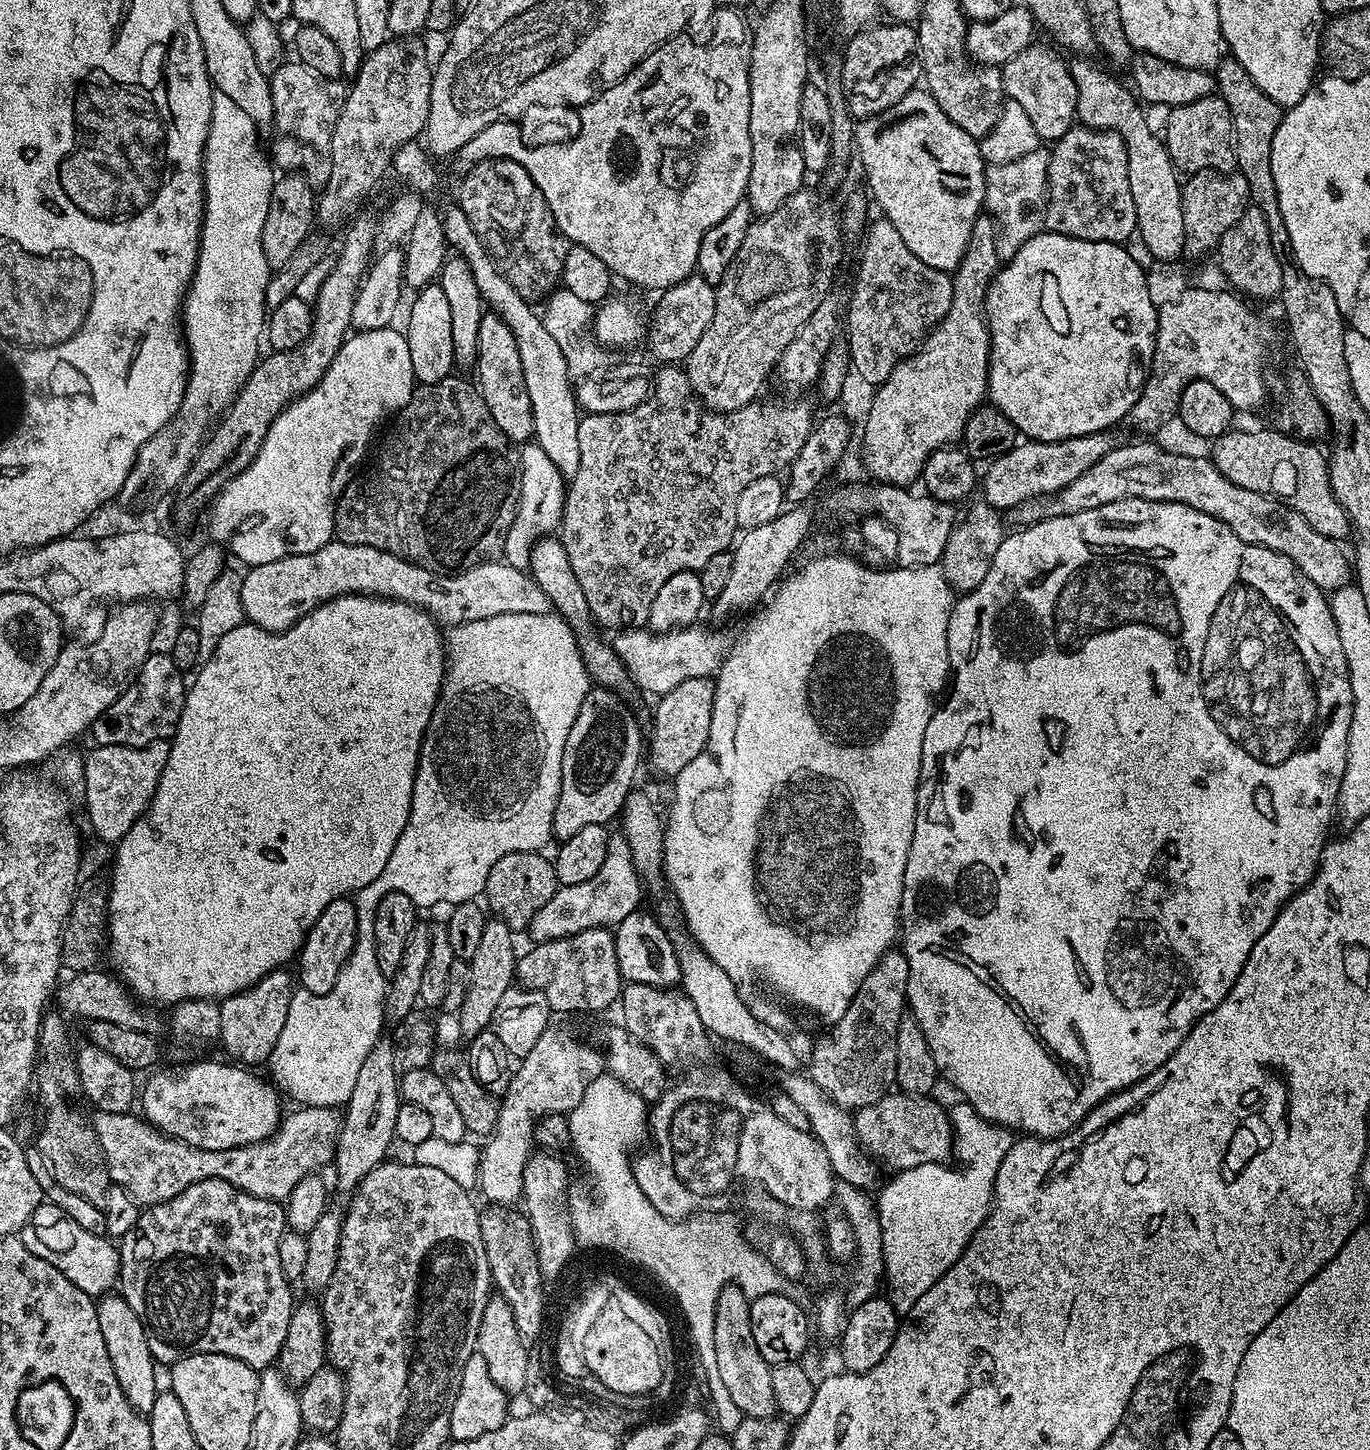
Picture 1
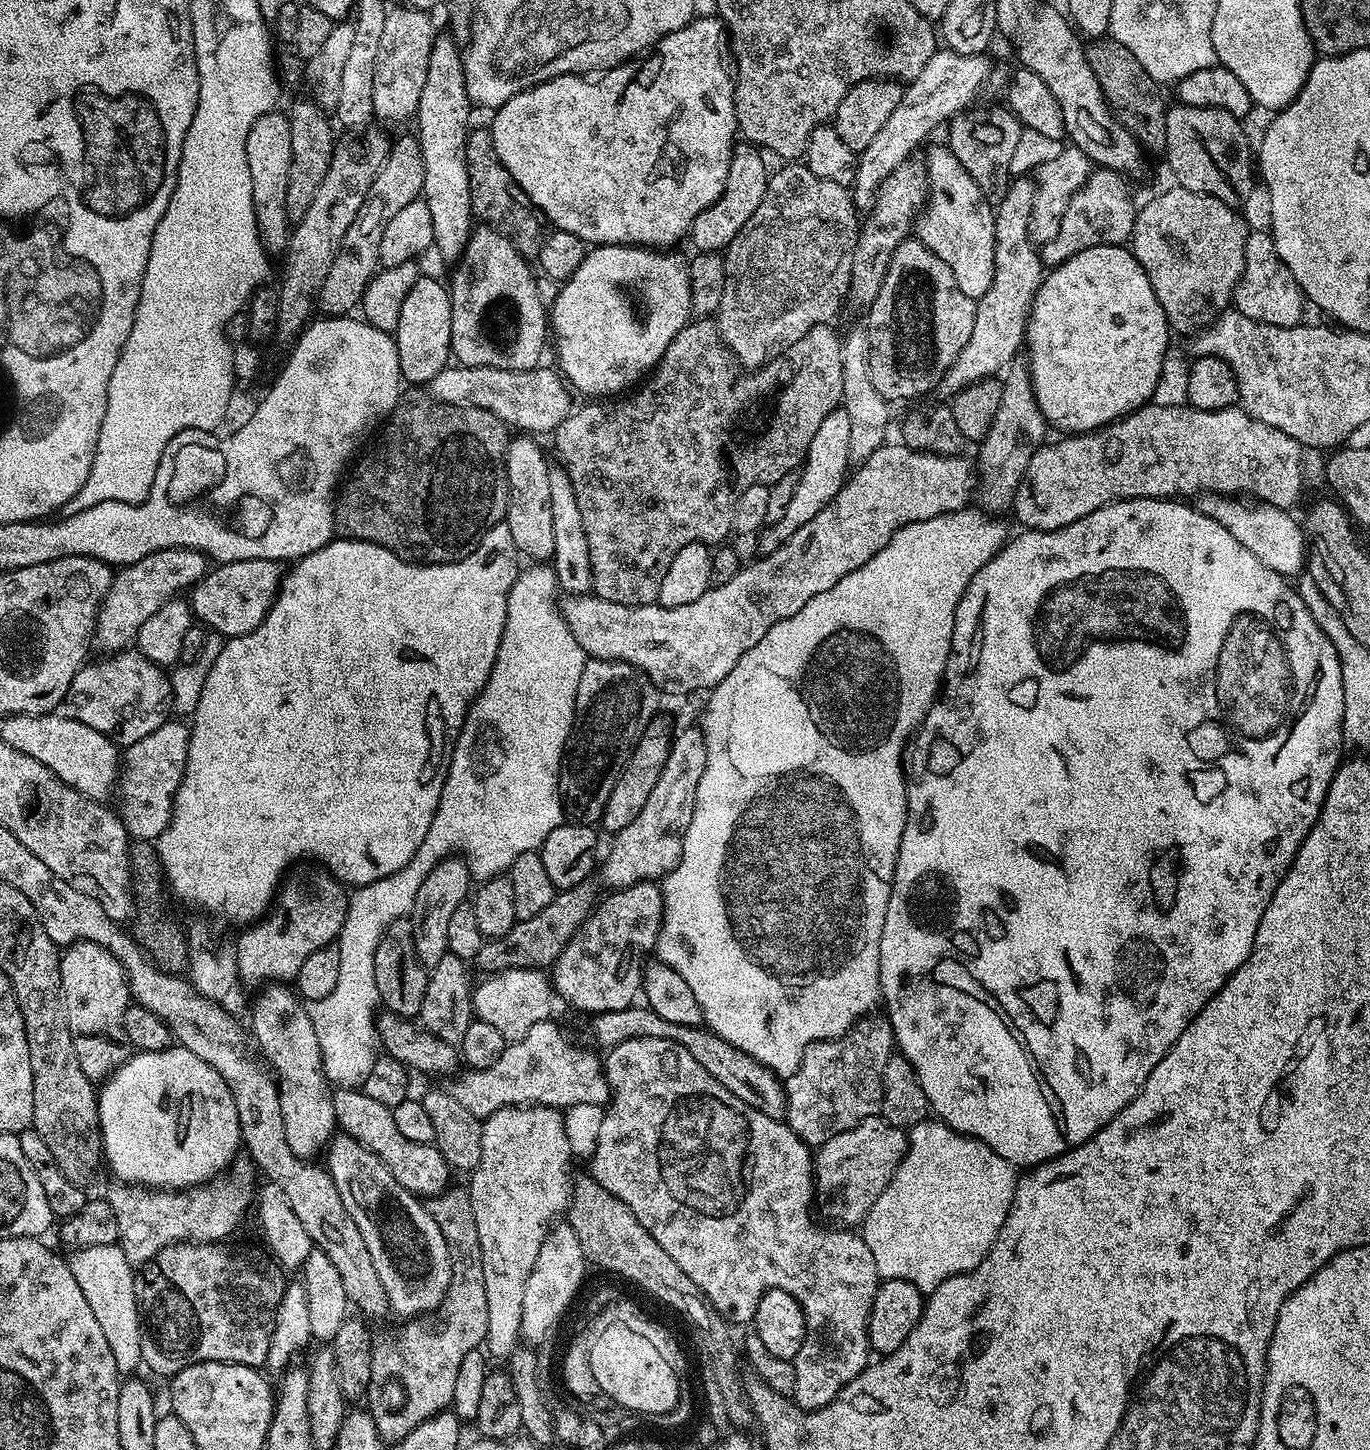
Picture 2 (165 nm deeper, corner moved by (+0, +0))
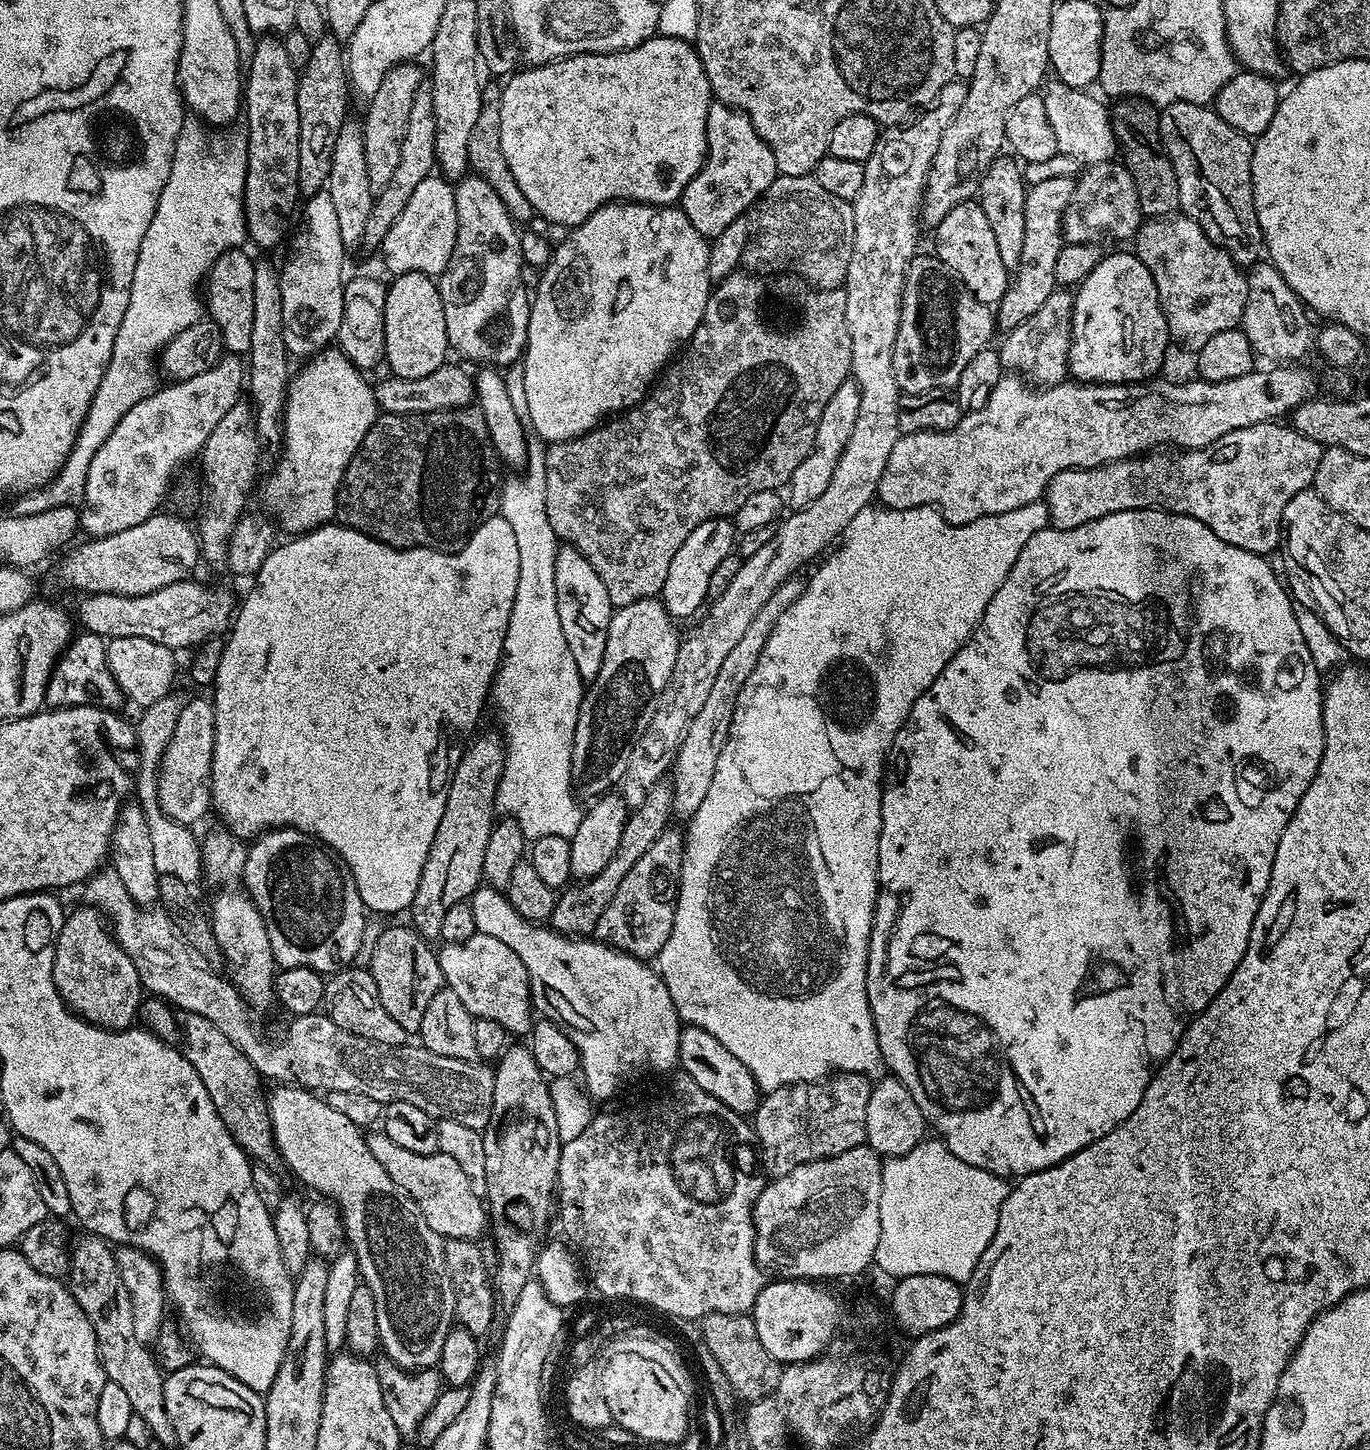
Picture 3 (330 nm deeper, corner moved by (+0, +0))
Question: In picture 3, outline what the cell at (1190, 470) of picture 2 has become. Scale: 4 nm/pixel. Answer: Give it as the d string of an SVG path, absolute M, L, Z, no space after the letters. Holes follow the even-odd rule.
M1269 422L1230 430L1230 434L1222 434L1222 438L1210 442L1210 446L1205 448L1153 450L1139 458L1115 460L1109 464L1099 464L1096 468L1062 470L1054 474L1042 497L1043 503L1048 505L1051 527L1074 530L1074 526L1094 522L1118 510L1162 508L1180 516L1198 518L1198 522L1210 526L1222 542L1267 557L1281 547L1280 519L1282 510L1286 510L1286 502L1290 502L1294 494L1312 488L1312 480L1316 477L1318 462L1322 462L1325 449L1325 445L1295 432L1291 426L1284 425L1283 428L1282 425L1280 422Z

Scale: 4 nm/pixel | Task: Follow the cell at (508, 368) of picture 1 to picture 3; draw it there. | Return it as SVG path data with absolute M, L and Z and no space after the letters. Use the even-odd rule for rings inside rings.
M465 174L455 181L454 206L458 214L458 238L454 242L452 262L448 265L447 272L443 273L438 280L442 306L446 314L446 334L448 335L449 349L455 355L457 352L458 355L465 356L468 360L477 360L477 365L480 366L501 366L500 364L504 364L503 366L515 365L523 357L524 348L528 345L528 327L530 326L530 310L532 309L529 289L528 292L524 289L524 280L520 277L520 268L523 269L525 267L522 250L520 249L520 232L512 216L506 210L502 198L498 198L498 190L494 190L494 186L490 186L490 182L486 182L481 176Z

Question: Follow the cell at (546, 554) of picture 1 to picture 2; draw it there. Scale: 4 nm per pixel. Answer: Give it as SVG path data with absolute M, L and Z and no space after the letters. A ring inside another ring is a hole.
M528 434L509 439L504 469L508 479L508 514L506 523L517 553L529 556L532 562L551 561L554 554L554 518L550 514L550 461Z

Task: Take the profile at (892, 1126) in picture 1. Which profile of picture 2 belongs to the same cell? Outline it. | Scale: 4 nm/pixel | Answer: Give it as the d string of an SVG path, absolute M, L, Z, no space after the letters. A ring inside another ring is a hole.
M871 1116L842 1134L834 1134L834 1138L819 1145L814 1152L815 1207L820 1207L821 1214L836 1223L833 1225L863 1225L870 1206L874 1206L878 1194L886 1190L907 1148L905 1129L896 1128L880 1116Z

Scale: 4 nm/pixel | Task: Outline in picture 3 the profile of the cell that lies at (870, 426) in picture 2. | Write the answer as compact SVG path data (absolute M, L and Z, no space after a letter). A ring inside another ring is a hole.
M954 78L949 84L942 86L936 99L915 119L903 126L889 127L874 146L874 154L870 154L870 158L863 163L862 190L858 198L851 201L854 210L854 242L850 254L850 266L846 270L846 278L842 285L846 294L846 330L850 330L850 354L852 355L850 376L856 381L860 391L858 419L854 422L854 434L850 434L850 442L846 442L846 450L842 450L842 458L838 458L838 466L834 466L830 486L826 486L822 498L814 498L810 506L795 509L791 513L793 516L785 515L776 524L774 538L770 538L766 546L754 550L754 554L743 557L738 574L734 574L734 582L726 586L726 594L722 594L719 600L711 601L712 613L701 622L700 629L681 639L672 679L664 687L664 692L660 695L660 704L654 710L642 738L638 738L634 746L634 754L630 754L630 766L626 766L626 774L618 785L629 809L642 806L646 794L650 794L650 786L654 786L669 775L672 765L676 763L676 751L682 746L690 730L690 722L694 722L698 710L702 710L703 704L706 703L706 697L710 695L710 690L714 687L714 677L718 675L718 669L726 659L726 654L730 654L733 646L741 640L742 634L746 634L758 610L762 610L762 606L770 602L770 594L774 594L774 590L778 590L778 586L782 586L787 580L793 579L799 573L796 571L807 560L814 559L820 551L823 553L831 549L843 537L846 526L850 526L854 514L869 507L877 499L882 470L886 470L886 458L890 458L890 450L894 450L894 446L901 437L898 428L898 410L902 393L900 387L894 382L892 351L900 321L900 295L904 289L904 275L909 262L918 252L916 220L918 224L918 207L922 202L924 179L928 177L928 171L932 168L934 154L938 154L938 142L942 138L942 130L950 126L954 114L958 114L958 106L962 106L967 93L968 85L961 79Z

